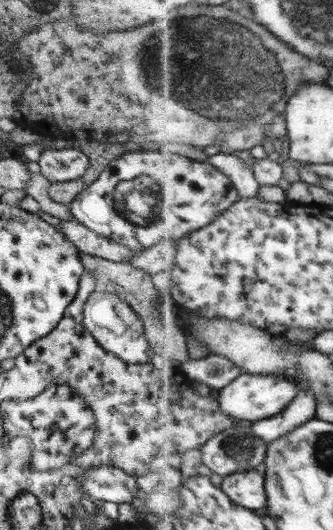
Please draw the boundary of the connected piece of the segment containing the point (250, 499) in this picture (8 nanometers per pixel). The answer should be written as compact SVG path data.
M252 469L225 477L221 486L234 502L252 510L268 508L268 476L260 469Z

